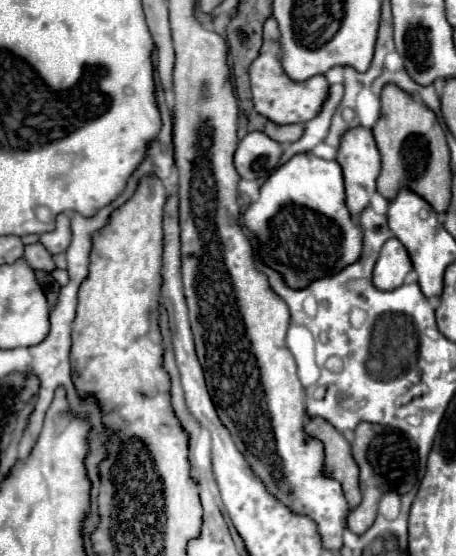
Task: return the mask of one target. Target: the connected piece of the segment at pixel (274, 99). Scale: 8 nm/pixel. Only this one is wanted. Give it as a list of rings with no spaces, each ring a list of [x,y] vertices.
[[[269,18],[265,22],[265,34],[263,34],[263,48],[259,56],[253,60],[249,66],[249,78],[251,78],[251,92],[253,92],[253,104],[255,110],[273,120],[275,124],[295,124],[295,122],[307,122],[311,120],[317,112],[319,106],[323,104],[323,98],[327,98],[327,80],[323,76],[309,78],[307,82],[291,82],[287,74],[281,70],[279,62],[279,44],[275,38],[279,36],[279,30],[275,26],[275,20]]]

